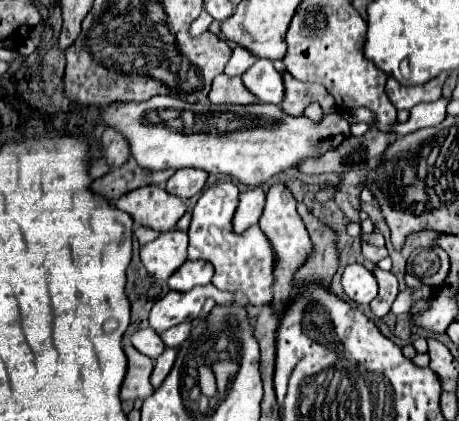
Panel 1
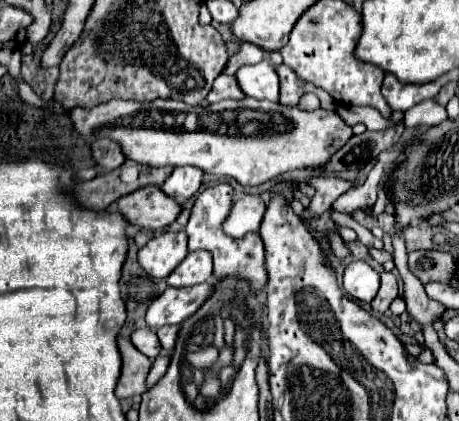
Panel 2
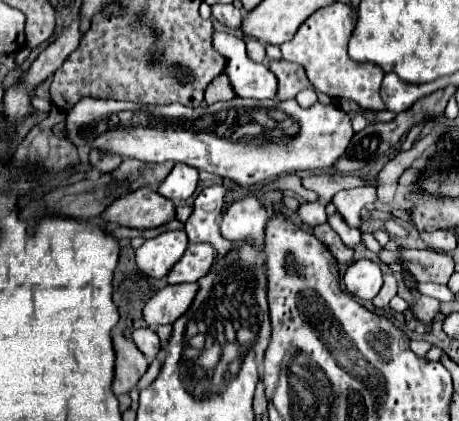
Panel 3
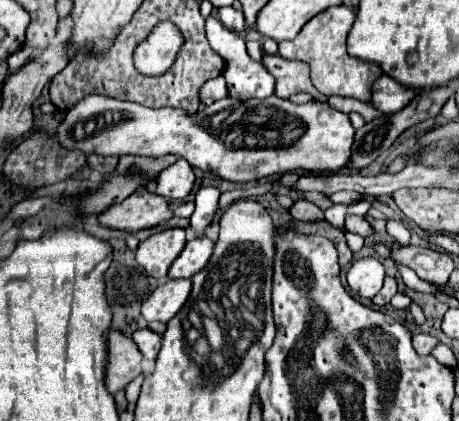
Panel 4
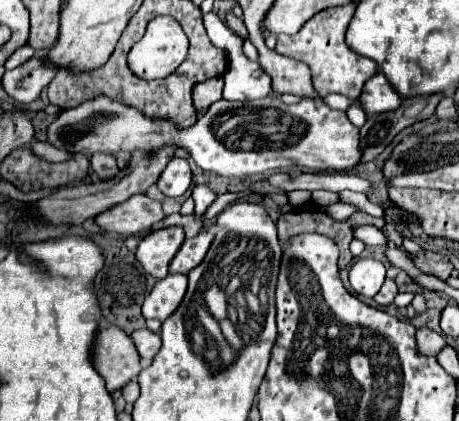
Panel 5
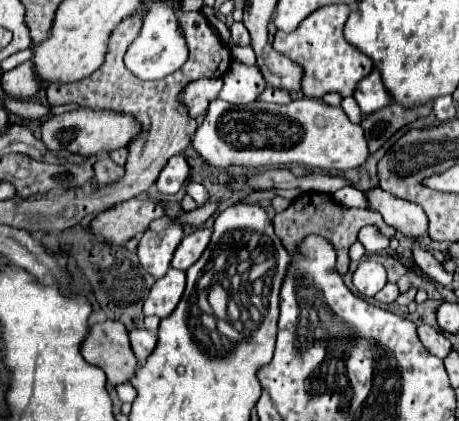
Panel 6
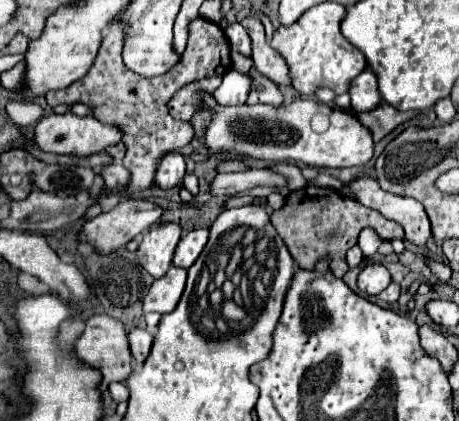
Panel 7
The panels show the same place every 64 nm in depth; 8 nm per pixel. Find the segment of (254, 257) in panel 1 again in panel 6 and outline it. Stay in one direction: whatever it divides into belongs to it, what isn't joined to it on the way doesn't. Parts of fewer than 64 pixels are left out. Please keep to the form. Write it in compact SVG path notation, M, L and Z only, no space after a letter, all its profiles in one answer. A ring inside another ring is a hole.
M188 182L186 192L194 198L194 202L196 202L198 206L204 206L204 204L208 202L208 190L206 190L202 184L198 184L198 182Z

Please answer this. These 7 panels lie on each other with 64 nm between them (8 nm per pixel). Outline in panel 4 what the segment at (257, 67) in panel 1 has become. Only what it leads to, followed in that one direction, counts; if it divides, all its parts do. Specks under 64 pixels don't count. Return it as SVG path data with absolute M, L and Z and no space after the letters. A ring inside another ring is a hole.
M210 16L206 18L206 34L208 34L208 40L210 40L210 46L214 52L218 52L224 60L226 60L226 70L224 70L224 78L226 78L226 84L228 84L228 92L230 92L230 98L236 98L236 100L250 100L250 98L268 98L274 94L274 76L264 68L264 64L260 62L254 62L248 52L246 52L246 44L244 44L244 38L238 36L236 32L224 28L220 24L218 18Z

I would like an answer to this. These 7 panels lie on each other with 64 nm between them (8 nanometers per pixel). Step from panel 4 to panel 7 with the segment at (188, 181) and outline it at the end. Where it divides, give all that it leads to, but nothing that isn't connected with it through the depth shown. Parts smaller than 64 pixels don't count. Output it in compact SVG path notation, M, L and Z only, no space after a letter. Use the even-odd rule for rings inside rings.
M172 152L162 158L158 172L156 172L156 186L162 190L170 190L182 184L182 178L186 174L186 162L180 152Z

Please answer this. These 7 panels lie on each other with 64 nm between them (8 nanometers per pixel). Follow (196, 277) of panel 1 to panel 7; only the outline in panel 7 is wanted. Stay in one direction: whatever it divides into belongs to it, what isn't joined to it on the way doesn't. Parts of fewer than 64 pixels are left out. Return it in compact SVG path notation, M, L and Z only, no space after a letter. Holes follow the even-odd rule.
M198 228L198 230L192 230L188 232L176 246L176 252L174 252L174 266L178 268L190 268L196 258L200 256L202 248L206 246L208 242L208 230L206 228Z

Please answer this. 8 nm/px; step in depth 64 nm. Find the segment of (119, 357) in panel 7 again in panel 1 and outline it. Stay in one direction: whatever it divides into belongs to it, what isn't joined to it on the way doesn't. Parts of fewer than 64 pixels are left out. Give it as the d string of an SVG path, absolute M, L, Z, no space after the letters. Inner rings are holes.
M130 342L124 344L126 356L128 356L128 372L120 390L122 400L136 400L136 398L148 398L154 388L150 384L150 374L154 368L154 360L140 354Z

